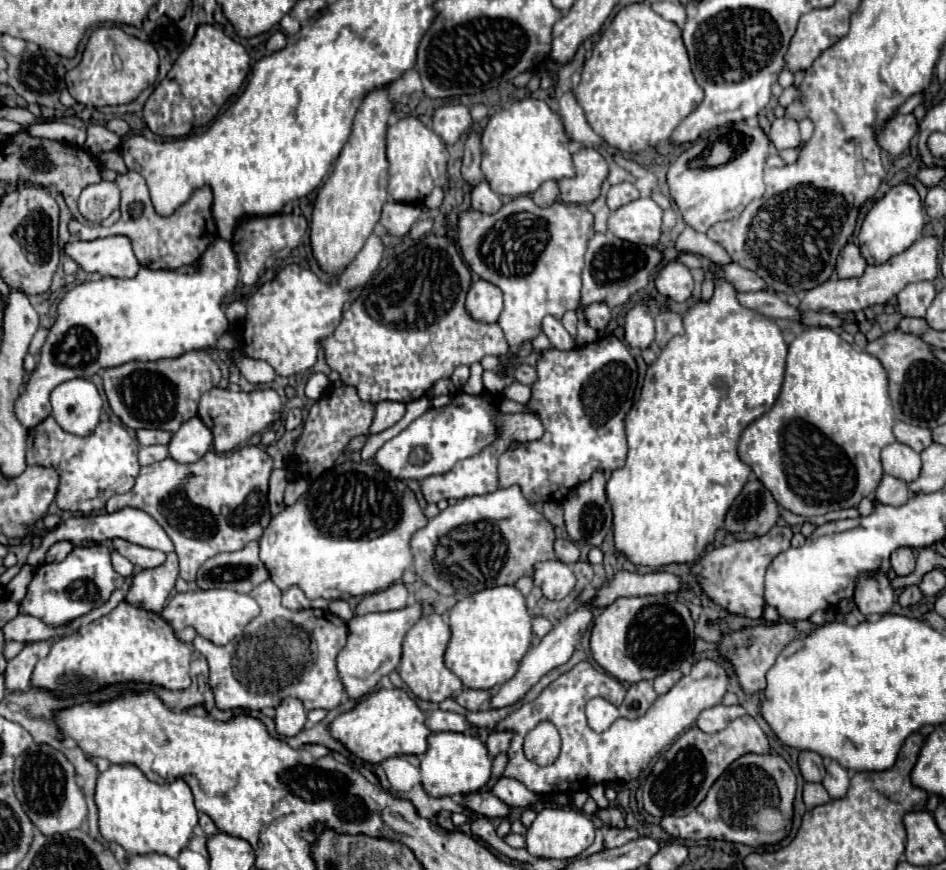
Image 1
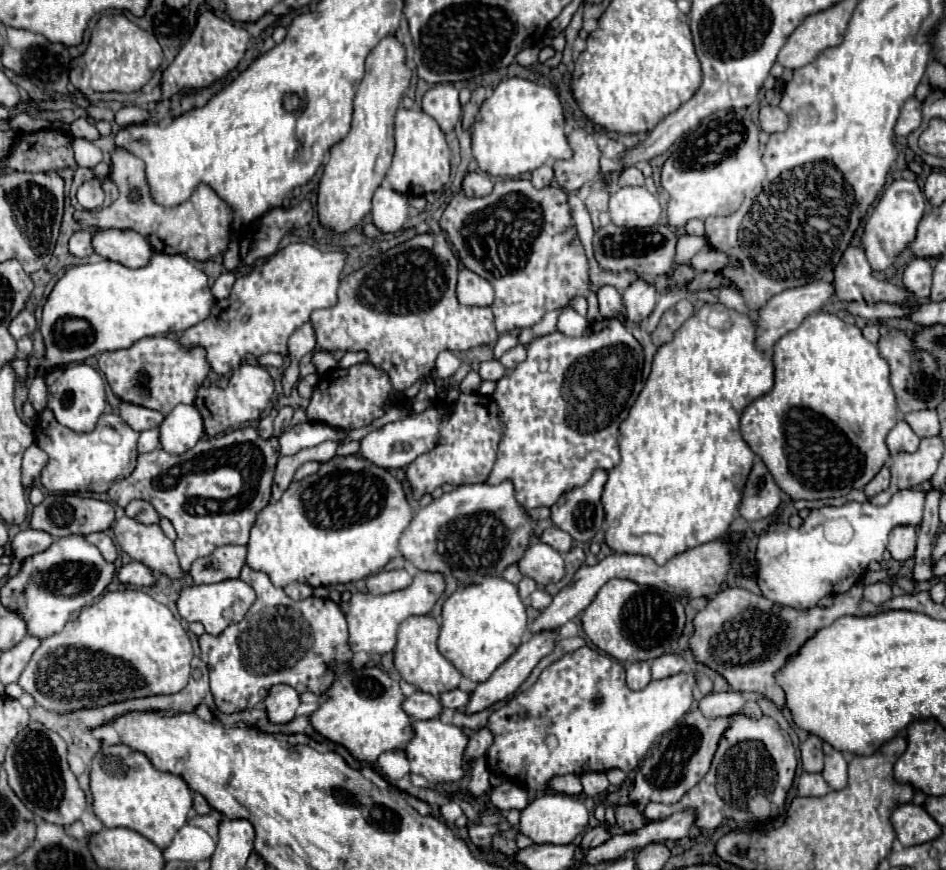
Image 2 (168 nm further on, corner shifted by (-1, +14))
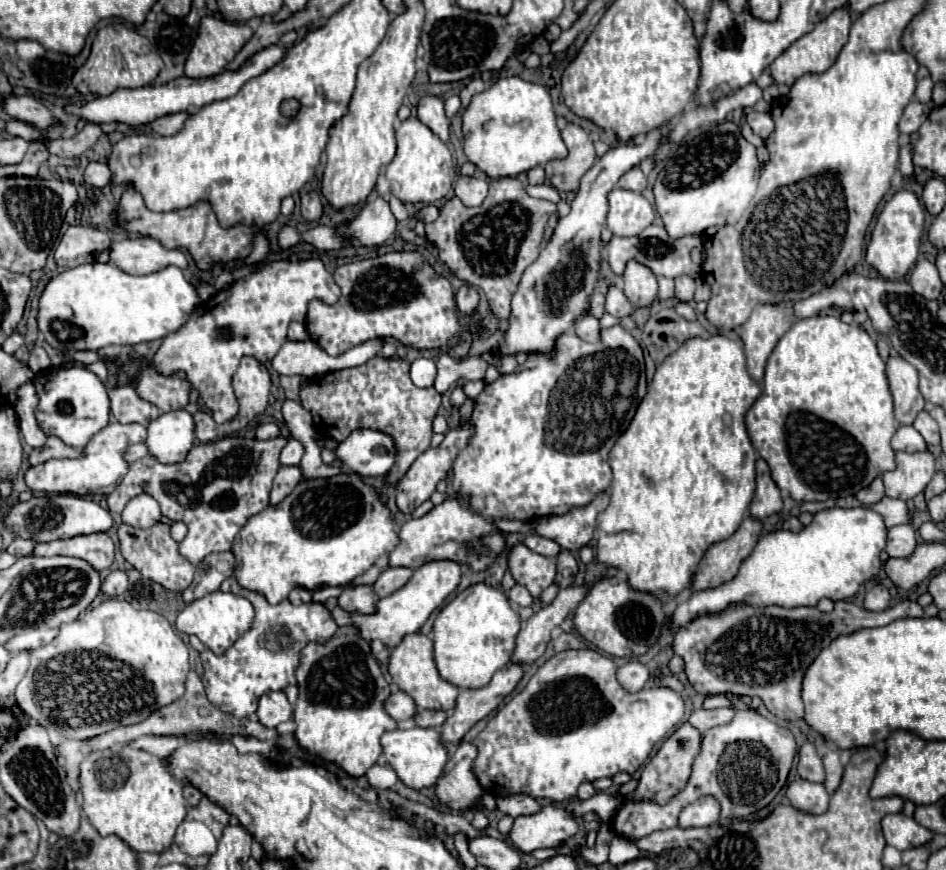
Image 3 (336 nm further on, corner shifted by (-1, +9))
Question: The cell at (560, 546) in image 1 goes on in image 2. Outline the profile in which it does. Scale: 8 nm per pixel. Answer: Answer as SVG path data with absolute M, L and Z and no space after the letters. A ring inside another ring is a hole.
M552 526L552 528L544 530L544 532L542 532L542 536L540 536L540 540L542 540L544 544L552 546L554 550L562 552L562 554L566 554L566 552L568 552L568 550L574 546L572 536L570 536L570 534L566 534L564 530L556 528L556 526Z

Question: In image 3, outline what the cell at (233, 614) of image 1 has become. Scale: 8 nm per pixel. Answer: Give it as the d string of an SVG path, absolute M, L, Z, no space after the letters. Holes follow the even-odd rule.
M214 591L186 605L184 611L176 619L176 627L184 635L196 635L212 653L222 655L228 647L236 643L238 637L242 637L252 627L252 621L254 621L254 609L248 599L222 593L222 591Z

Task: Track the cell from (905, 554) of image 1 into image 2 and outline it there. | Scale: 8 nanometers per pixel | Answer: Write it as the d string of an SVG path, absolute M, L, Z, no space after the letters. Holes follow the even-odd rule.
M896 526L890 534L888 550L894 560L906 562L914 556L916 550L916 530L914 526Z

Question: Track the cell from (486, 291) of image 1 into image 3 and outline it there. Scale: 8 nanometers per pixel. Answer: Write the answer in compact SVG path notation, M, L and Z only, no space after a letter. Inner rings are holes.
M462 285L456 293L456 303L458 303L458 311L462 315L474 315L478 311L478 305L480 305L480 295L474 287Z

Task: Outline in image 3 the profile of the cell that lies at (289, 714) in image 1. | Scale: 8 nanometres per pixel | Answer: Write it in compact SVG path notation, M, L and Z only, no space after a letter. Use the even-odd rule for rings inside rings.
M270 691L258 701L256 715L264 727L276 727L278 723L292 719L292 705L284 691Z

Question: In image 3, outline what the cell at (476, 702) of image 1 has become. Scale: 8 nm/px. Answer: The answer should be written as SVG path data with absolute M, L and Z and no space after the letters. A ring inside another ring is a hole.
M418 709L414 715L414 721L418 727L440 727L446 721L446 713L444 711L426 711L426 709Z

